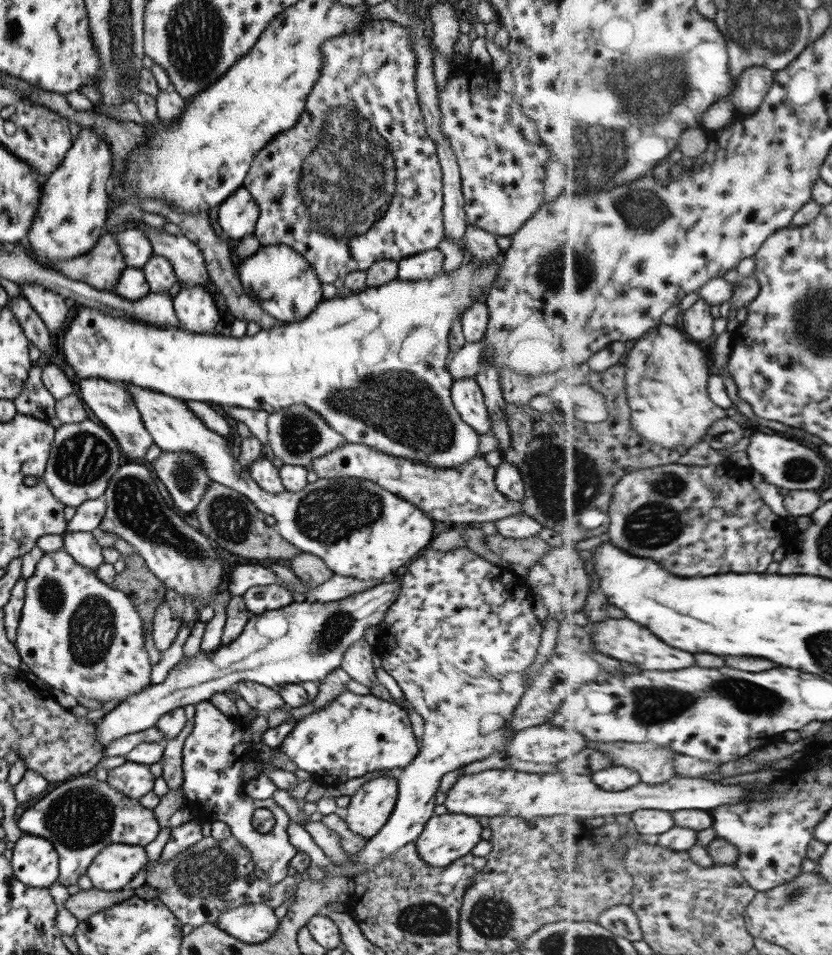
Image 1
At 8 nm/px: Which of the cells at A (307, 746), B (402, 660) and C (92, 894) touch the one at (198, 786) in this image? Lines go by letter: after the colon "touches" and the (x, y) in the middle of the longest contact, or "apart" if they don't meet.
A: apart
B: touches (288, 839)
C: apart

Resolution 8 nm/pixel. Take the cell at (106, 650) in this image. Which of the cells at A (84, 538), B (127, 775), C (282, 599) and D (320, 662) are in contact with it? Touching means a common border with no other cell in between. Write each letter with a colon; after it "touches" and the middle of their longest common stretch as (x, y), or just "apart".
A: touches (75, 562)
B: apart
C: apart
D: touches (134, 693)

